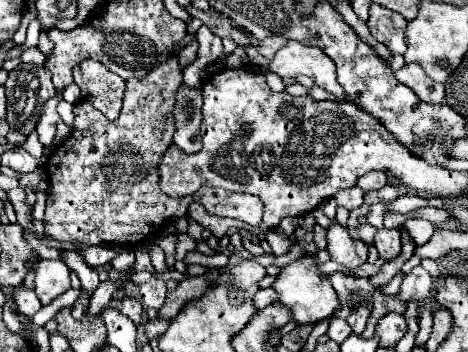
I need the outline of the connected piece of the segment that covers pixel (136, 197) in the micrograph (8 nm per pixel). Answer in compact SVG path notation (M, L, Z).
M173 56L153 68L143 78L131 78L127 82L123 110L121 116L109 122L101 112L97 112L91 102L81 100L73 106L73 130L69 138L53 150L45 170L49 176L49 198L45 212L45 234L47 238L59 242L77 242L81 246L119 246L137 247L143 240L151 240L161 228L161 224L169 218L187 216L187 208L193 202L187 200L171 200L163 196L159 188L159 164L163 152L173 142L175 122L171 116L171 108L175 104L175 88L183 82L183 70L179 60Z

